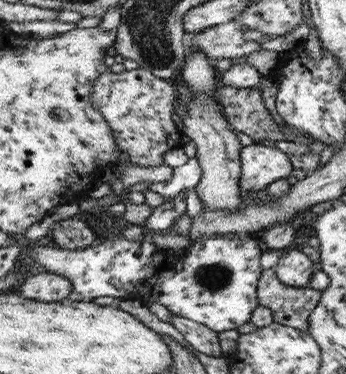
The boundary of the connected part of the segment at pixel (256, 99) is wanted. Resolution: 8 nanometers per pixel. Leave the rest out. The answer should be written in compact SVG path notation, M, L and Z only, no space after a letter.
M233 85L223 86L221 88L222 98L221 110L225 112L229 124L236 130L248 134L254 142L273 144L276 141L302 142L308 143L309 136L302 132L300 128L292 128L289 124L278 125L272 115L267 110L262 99L262 93L259 88L236 88Z

